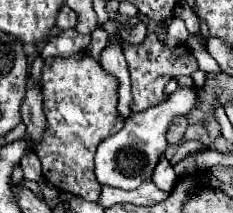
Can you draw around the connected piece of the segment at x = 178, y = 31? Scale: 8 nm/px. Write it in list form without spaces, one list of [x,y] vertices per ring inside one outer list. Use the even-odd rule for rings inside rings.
[[[174,17],[174,21],[170,23],[168,27],[168,35],[166,35],[166,47],[178,47],[178,45],[184,45],[188,39],[188,29],[186,25]]]

